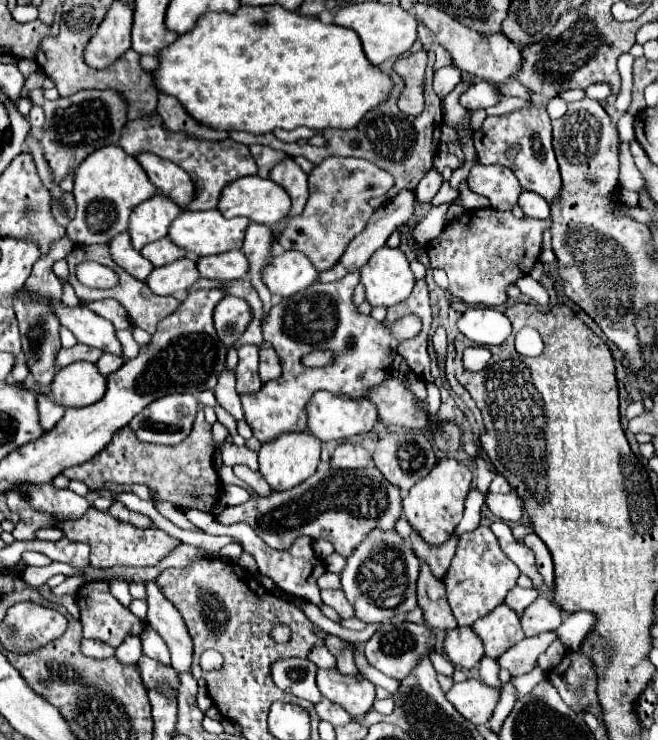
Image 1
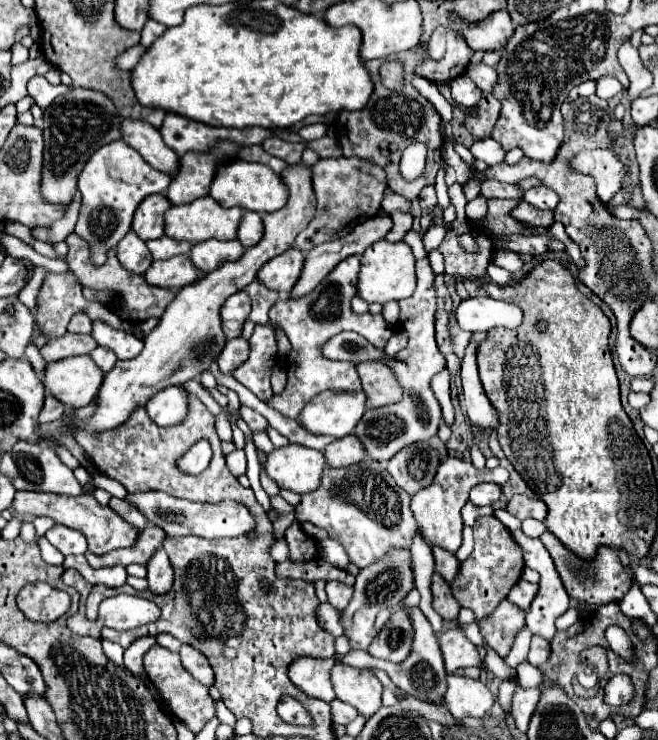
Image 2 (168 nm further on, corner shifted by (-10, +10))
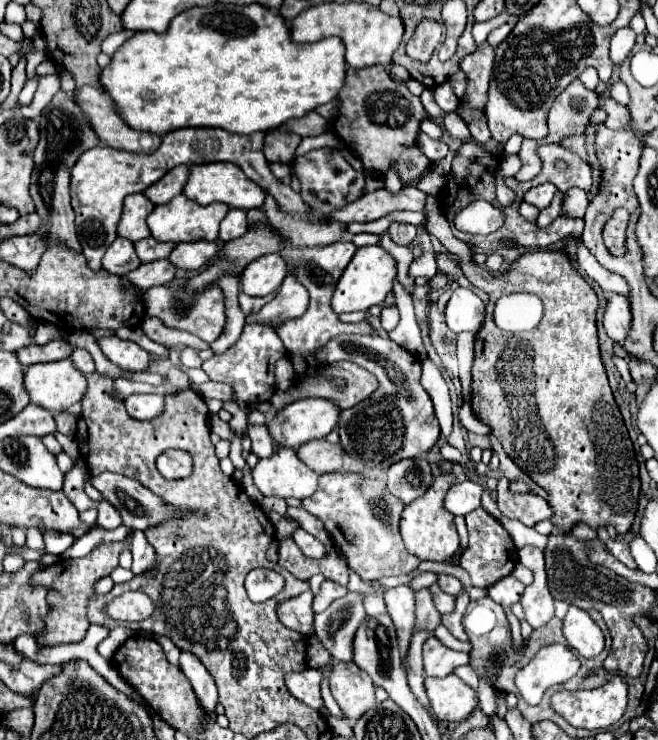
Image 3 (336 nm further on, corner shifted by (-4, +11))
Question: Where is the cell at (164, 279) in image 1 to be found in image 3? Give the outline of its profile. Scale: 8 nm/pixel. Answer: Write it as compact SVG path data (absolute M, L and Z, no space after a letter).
M160 258L148 264L140 264L136 270L128 272L124 276L128 282L148 290L152 286L160 286L160 284L168 284L176 278L176 268L170 264L168 258Z

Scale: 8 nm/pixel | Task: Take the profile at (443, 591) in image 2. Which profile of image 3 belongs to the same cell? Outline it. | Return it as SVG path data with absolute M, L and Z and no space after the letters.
M428 588L420 590L416 594L416 632L434 630L436 626L440 626L440 622L442 622L442 616L440 616L440 612L436 612L432 594L428 592Z

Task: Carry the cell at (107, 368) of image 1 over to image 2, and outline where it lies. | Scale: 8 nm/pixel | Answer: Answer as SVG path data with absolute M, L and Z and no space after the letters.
M96 347L92 353L90 353L90 357L94 359L94 363L106 373L106 371L110 371L114 365L116 365L116 357L114 357L114 353L110 353L110 349L106 351L106 349L102 349L102 347Z

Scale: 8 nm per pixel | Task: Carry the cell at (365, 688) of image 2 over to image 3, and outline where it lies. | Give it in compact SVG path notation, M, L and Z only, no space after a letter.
M336 662L328 680L334 700L350 722L356 722L376 704L372 678L356 668L354 662Z

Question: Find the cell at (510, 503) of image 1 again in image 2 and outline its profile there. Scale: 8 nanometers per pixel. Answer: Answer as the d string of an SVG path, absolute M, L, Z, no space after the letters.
M478 483L470 489L470 503L476 507L492 505L500 499L500 493L502 493L502 489L494 483Z

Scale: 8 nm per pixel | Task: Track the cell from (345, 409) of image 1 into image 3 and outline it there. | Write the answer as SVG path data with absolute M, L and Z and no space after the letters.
M300 398L288 406L284 406L276 418L268 424L270 436L280 444L280 446L290 446L298 448L300 444L306 444L310 440L318 440L328 436L340 422L340 408L332 400L324 398Z

